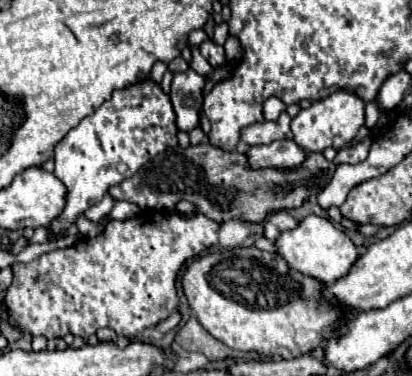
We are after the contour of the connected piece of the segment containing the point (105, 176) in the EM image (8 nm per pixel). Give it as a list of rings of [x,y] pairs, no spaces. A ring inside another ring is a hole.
[[[145,79],[127,89],[113,91],[111,101],[105,101],[55,145],[53,175],[67,187],[67,197],[65,209],[47,229],[59,239],[85,209],[93,207],[109,191],[109,187],[131,177],[149,159],[171,147],[177,147],[175,113],[169,97],[159,85]]]

